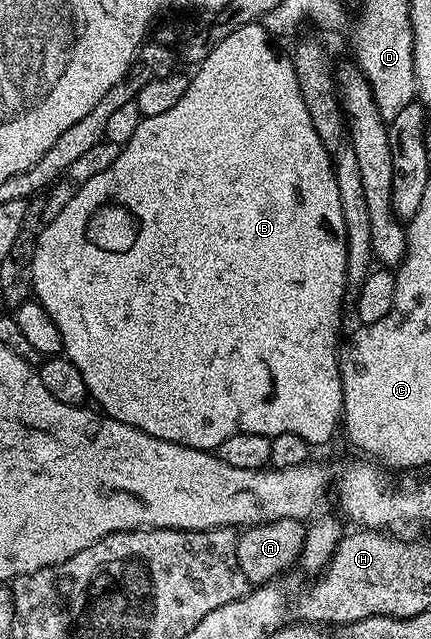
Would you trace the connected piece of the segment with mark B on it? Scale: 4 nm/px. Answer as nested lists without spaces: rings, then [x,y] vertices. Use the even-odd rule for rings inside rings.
[[[261,22],[249,23],[232,33],[222,35],[219,40],[215,47],[211,46],[207,50],[205,61],[197,64],[195,71],[198,72],[189,76],[190,84],[188,89],[184,89],[184,97],[180,97],[180,101],[176,101],[176,105],[172,105],[172,109],[167,109],[165,113],[159,113],[157,117],[143,117],[140,125],[136,125],[136,133],[132,133],[132,137],[121,148],[116,161],[113,161],[108,169],[96,173],[88,180],[68,201],[68,205],[64,205],[64,209],[56,214],[55,219],[42,227],[44,229],[39,233],[38,240],[34,243],[34,256],[30,259],[30,279],[34,282],[33,298],[48,313],[48,317],[52,317],[52,321],[56,321],[56,329],[60,329],[65,358],[70,359],[72,365],[76,365],[76,369],[80,369],[80,377],[84,377],[84,385],[89,398],[95,399],[99,403],[95,404],[111,419],[140,429],[157,439],[172,441],[176,445],[208,452],[213,452],[221,443],[228,441],[228,437],[241,431],[271,437],[280,433],[296,433],[296,437],[304,437],[304,441],[308,441],[311,445],[326,443],[333,437],[337,427],[339,430],[342,423],[342,378],[340,377],[338,353],[340,340],[343,338],[342,298],[348,294],[346,286],[348,245],[344,229],[344,209],[340,209],[340,189],[336,189],[332,155],[320,141],[316,129],[312,129],[312,117],[308,117],[304,97],[300,97],[300,81],[296,81],[293,58],[289,54],[281,55],[274,48],[275,40],[265,26]]]

